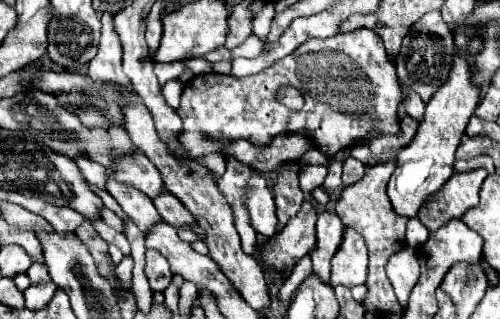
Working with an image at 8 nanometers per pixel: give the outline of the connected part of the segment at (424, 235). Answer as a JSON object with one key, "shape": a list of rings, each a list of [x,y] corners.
{"shape":[[[416,219],[416,229],[408,229],[408,231],[406,231],[406,241],[408,241],[410,247],[416,249],[416,247],[424,245],[426,239],[428,239],[428,229],[424,229],[422,223]]]}

